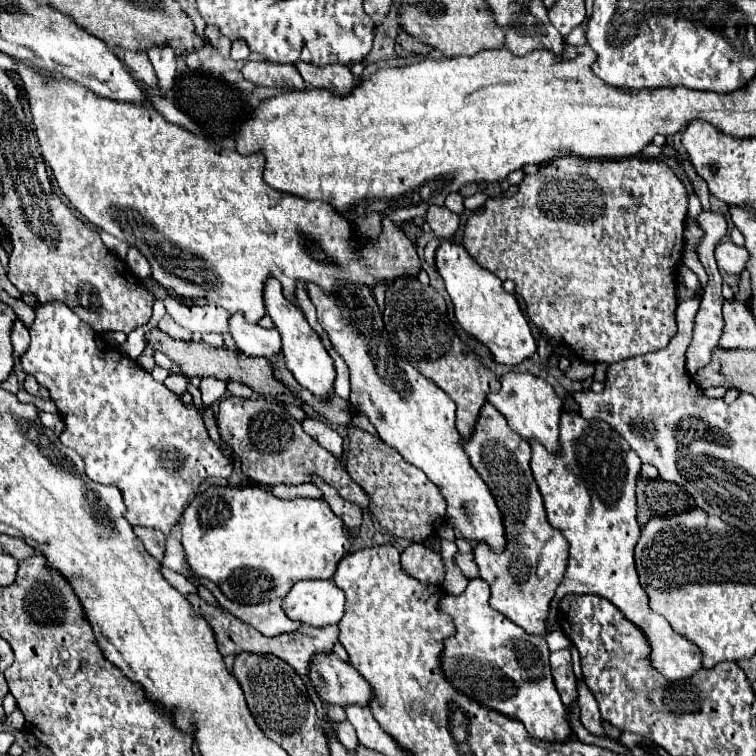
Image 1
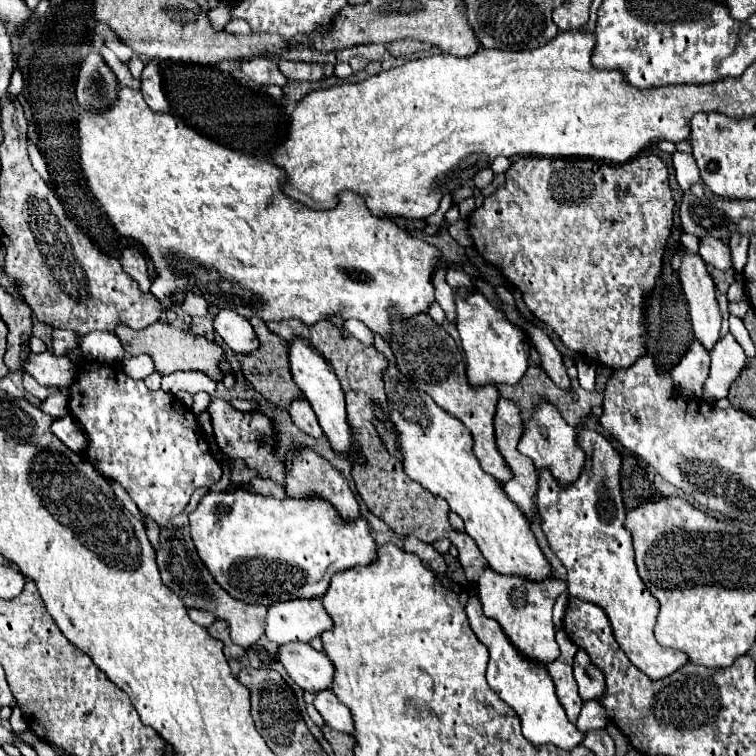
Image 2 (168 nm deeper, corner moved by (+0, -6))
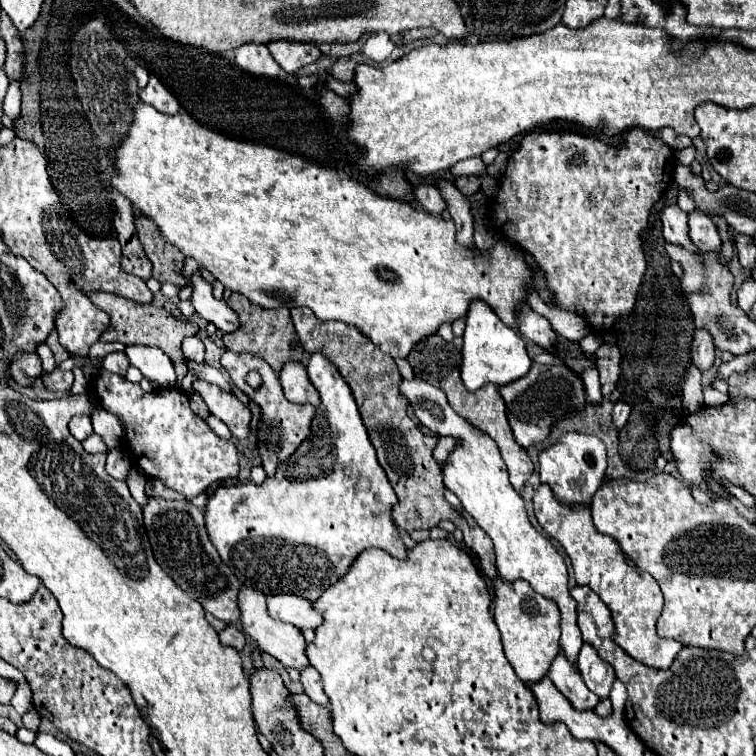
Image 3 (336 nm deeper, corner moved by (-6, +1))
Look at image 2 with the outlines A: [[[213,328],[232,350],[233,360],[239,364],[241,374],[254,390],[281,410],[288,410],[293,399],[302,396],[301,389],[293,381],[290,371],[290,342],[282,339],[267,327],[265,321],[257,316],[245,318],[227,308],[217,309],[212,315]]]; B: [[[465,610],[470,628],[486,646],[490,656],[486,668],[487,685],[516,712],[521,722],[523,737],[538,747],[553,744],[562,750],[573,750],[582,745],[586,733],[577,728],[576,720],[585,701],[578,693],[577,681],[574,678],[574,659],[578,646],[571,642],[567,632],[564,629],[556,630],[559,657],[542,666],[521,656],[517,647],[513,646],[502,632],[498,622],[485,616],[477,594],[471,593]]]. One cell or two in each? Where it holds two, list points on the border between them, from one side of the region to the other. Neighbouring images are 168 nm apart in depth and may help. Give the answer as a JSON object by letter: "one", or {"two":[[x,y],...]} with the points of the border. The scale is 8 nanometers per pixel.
{"A":{"two":[[248,319],[258,340],[258,345],[248,354],[237,352],[232,354]]},"B":{"two":[[546,666],[545,669],[554,684],[556,697],[566,717],[575,723]]}}

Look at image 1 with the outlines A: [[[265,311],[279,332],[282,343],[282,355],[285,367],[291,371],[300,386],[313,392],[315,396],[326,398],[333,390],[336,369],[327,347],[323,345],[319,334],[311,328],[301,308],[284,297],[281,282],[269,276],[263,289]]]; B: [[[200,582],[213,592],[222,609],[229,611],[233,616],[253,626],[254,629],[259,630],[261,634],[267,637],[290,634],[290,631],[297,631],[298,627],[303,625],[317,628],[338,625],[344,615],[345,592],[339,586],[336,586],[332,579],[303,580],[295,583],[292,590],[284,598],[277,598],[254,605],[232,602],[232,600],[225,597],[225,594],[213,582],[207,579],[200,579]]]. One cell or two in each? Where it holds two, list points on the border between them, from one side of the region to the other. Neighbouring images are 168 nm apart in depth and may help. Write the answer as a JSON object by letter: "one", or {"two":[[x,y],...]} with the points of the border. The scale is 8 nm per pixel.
{"A":"one","B":{"two":[[284,598],[281,603],[284,611],[294,620],[300,620],[304,624]]}}

